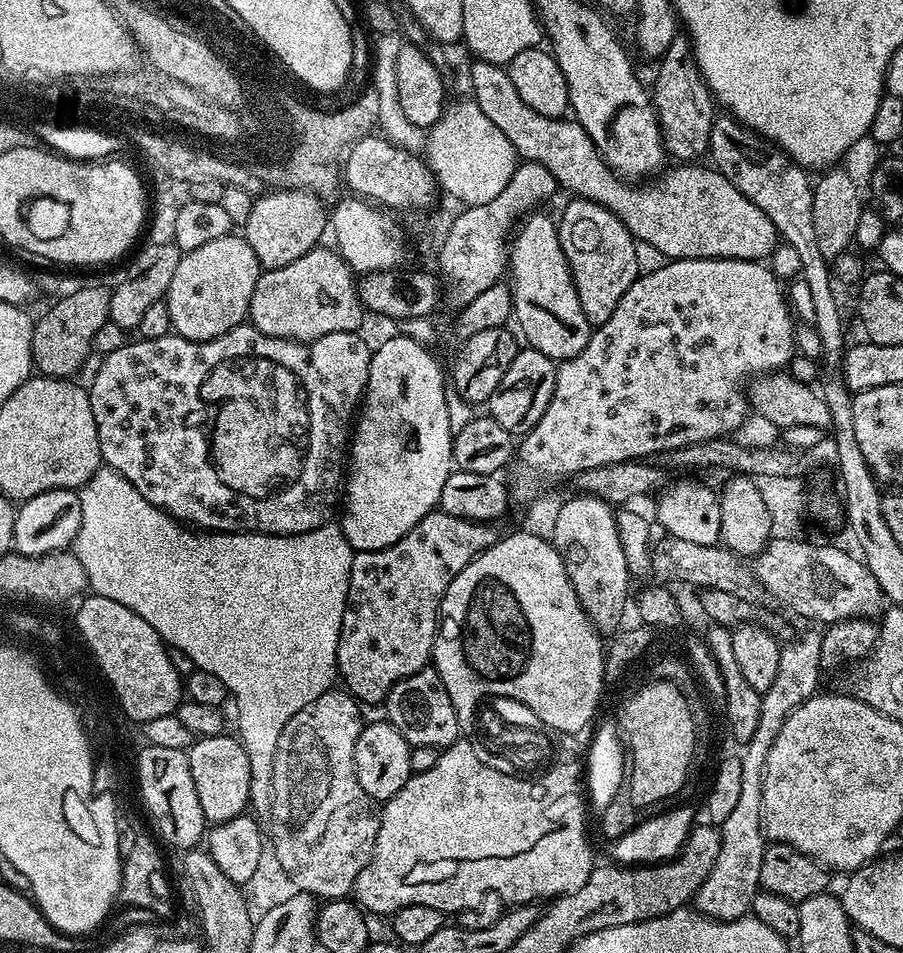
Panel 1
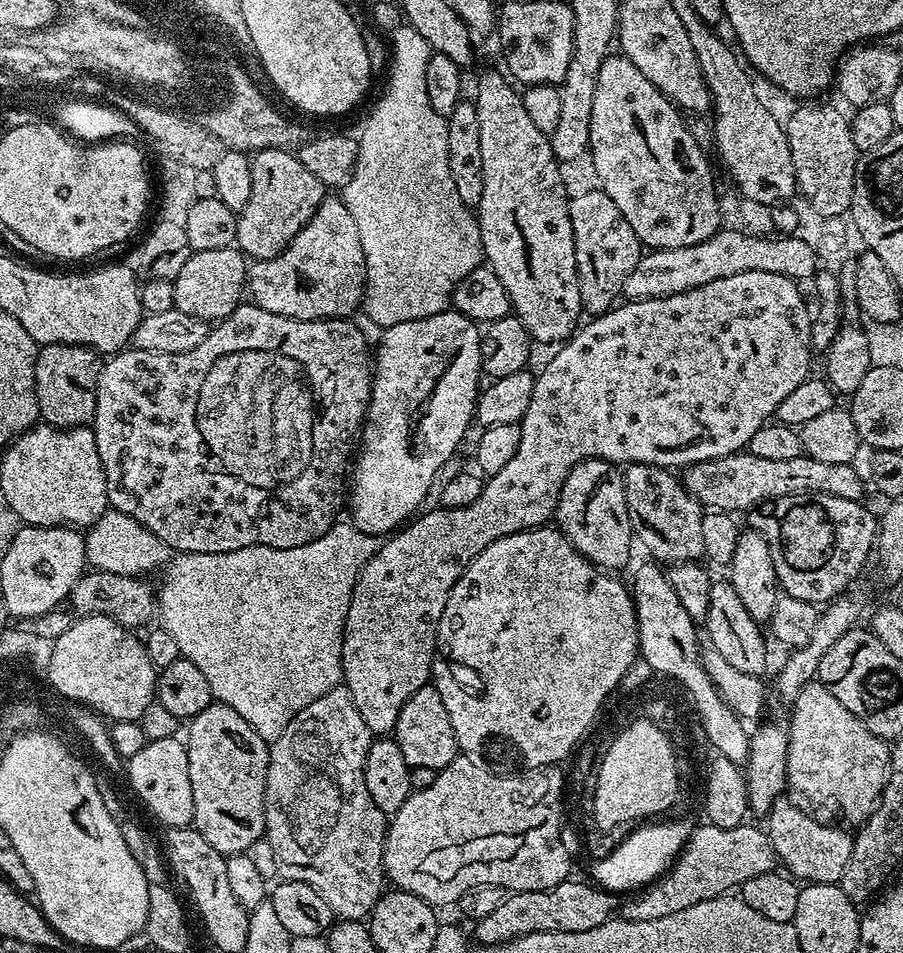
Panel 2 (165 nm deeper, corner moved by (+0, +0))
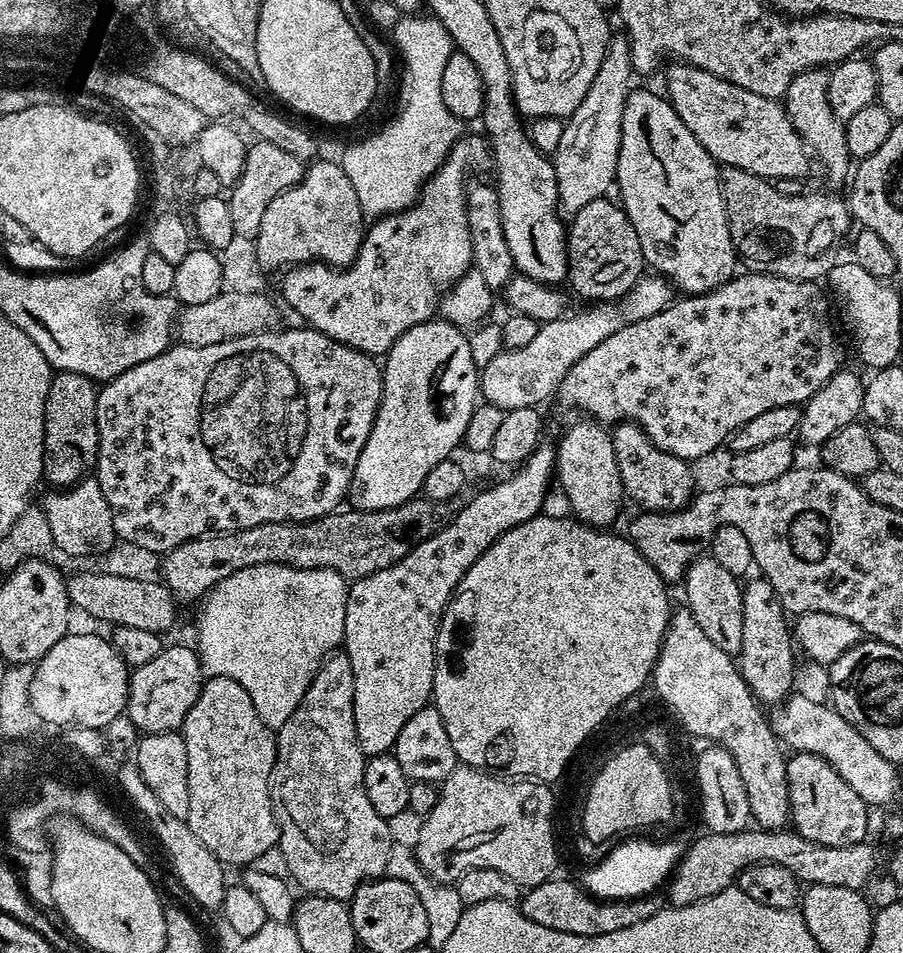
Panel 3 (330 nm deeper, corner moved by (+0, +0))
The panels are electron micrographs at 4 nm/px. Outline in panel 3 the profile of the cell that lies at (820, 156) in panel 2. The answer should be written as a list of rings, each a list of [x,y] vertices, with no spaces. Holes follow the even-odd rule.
[[[827,67],[808,68],[804,72],[798,72],[794,82],[786,90],[782,98],[784,111],[792,117],[792,125],[796,133],[807,144],[809,153],[820,163],[824,176],[832,184],[840,184],[849,179],[854,168],[854,161],[846,146],[846,134],[844,133],[844,121],[838,119],[834,110],[830,110],[828,101],[828,77]]]

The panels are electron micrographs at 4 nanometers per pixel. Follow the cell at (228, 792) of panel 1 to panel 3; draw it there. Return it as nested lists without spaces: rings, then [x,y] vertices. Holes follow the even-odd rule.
[[[208,676],[204,681],[204,685],[200,687],[198,702],[194,702],[194,706],[190,706],[190,710],[186,714],[182,735],[186,742],[186,766],[190,778],[190,810],[186,817],[190,830],[194,830],[194,834],[198,834],[202,846],[206,846],[206,850],[214,853],[220,859],[221,864],[225,866],[231,866],[231,864],[255,865],[271,848],[273,851],[277,847],[280,839],[280,827],[276,825],[276,816],[272,812],[271,783],[272,767],[276,761],[276,732],[268,728],[266,722],[262,722],[258,710],[254,710],[254,702],[250,702],[250,694],[246,694],[246,690],[242,690],[242,686],[238,686],[238,682],[221,676]]]

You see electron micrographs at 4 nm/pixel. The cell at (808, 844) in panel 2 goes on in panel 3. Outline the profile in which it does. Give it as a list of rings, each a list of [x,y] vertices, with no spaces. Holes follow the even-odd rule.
[[[796,750],[786,760],[786,782],[790,798],[790,824],[802,838],[822,846],[863,844],[868,832],[870,805],[838,774],[828,760],[816,752]]]

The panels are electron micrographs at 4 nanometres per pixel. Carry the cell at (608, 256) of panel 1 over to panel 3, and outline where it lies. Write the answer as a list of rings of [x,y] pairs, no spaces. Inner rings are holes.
[[[601,198],[586,202],[571,217],[566,228],[568,238],[567,283],[586,302],[607,302],[625,296],[645,271],[642,246],[628,215],[615,199]]]

